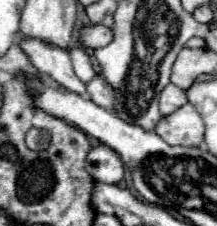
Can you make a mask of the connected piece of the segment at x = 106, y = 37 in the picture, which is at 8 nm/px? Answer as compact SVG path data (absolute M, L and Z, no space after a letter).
M88 25L88 27L82 29L80 37L82 37L82 41L84 41L86 47L96 49L96 47L108 45L114 39L114 33L106 25Z

